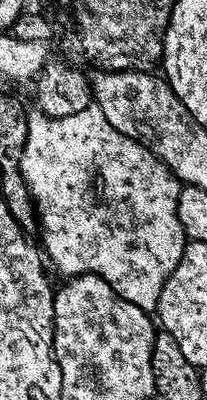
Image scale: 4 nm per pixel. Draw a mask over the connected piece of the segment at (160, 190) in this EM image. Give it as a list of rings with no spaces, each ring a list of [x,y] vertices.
[[[94,104],[87,106],[82,112],[74,112],[74,116],[62,116],[61,118],[48,118],[42,113],[32,112],[28,118],[28,139],[25,142],[23,139],[22,153],[19,158],[18,169],[25,184],[28,185],[28,191],[32,193],[32,200],[36,204],[37,219],[44,214],[50,218],[50,222],[38,220],[38,226],[48,226],[48,230],[50,230],[46,236],[46,228],[38,228],[38,238],[42,243],[43,253],[46,255],[51,269],[53,266],[58,273],[64,274],[65,279],[76,278],[79,274],[97,274],[114,290],[118,297],[124,298],[130,304],[143,310],[155,311],[162,288],[171,272],[178,266],[178,261],[182,258],[182,252],[188,243],[177,214],[177,197],[180,195],[181,187],[179,179],[176,179],[159,160],[153,158],[152,153],[142,144],[138,144],[134,140],[130,140],[130,136],[122,136],[122,132],[110,128],[106,116],[102,116],[102,112]]]

